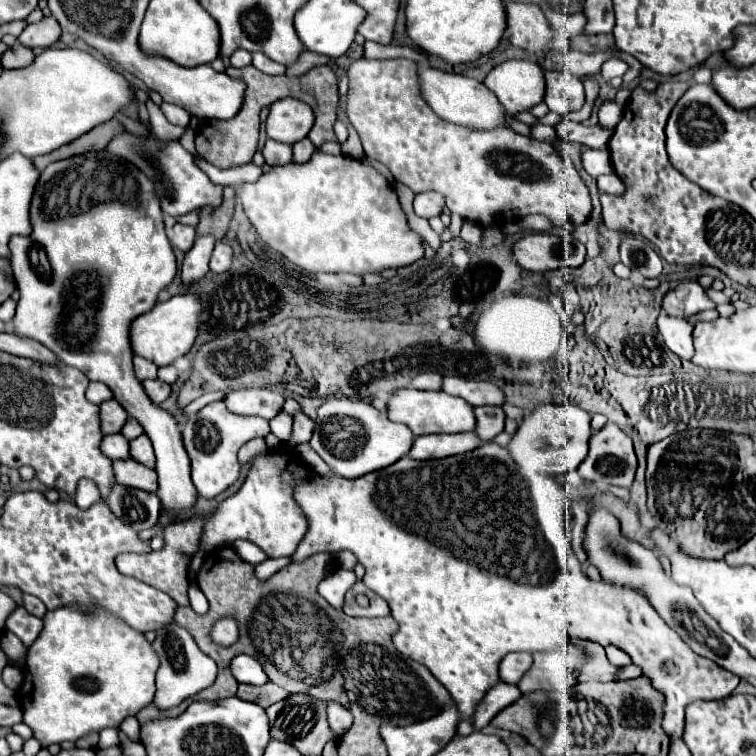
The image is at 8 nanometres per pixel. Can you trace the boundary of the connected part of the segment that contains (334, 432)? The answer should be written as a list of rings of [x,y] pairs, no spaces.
[[[330,396],[318,408],[318,422],[310,440],[312,450],[342,478],[360,478],[378,468],[386,468],[408,454],[414,434],[408,426],[388,420],[384,412],[366,400],[348,400]]]

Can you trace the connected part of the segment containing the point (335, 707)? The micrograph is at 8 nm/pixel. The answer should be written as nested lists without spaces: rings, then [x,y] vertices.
[[[328,702],[328,722],[334,728],[336,736],[340,736],[348,726],[352,726],[352,714],[336,702]]]

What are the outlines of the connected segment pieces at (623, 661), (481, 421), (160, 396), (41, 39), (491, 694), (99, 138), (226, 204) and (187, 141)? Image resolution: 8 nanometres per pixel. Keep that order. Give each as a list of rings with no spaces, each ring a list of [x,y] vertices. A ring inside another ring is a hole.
[[[606,646],[606,654],[608,654],[608,658],[610,658],[610,662],[612,664],[616,664],[616,666],[626,666],[626,664],[632,664],[632,658],[624,652],[624,650],[620,650],[620,648],[616,648],[616,646]]]
[[[476,406],[476,434],[482,440],[492,440],[504,430],[504,410],[500,406]]]
[[[156,378],[156,380],[144,380],[142,384],[144,384],[148,396],[154,400],[154,404],[162,404],[162,402],[170,396],[170,392],[172,392],[170,384],[164,384],[164,382],[158,380],[158,378]]]
[[[46,16],[36,24],[28,24],[20,34],[18,42],[28,48],[48,48],[60,38],[62,30],[54,16]]]
[[[498,682],[494,688],[488,690],[488,694],[484,696],[484,700],[478,704],[472,720],[474,720],[474,728],[480,730],[484,728],[486,724],[490,724],[490,720],[500,712],[504,710],[508,704],[516,702],[518,698],[522,696],[520,688],[516,684],[504,684],[504,682]]]
[[[118,120],[104,122],[104,124],[96,126],[96,128],[92,128],[90,132],[82,134],[74,142],[58,148],[58,150],[54,150],[50,154],[36,156],[34,158],[34,166],[42,172],[48,164],[52,164],[56,160],[64,160],[64,158],[70,158],[70,156],[76,156],[76,154],[84,154],[84,152],[90,152],[90,150],[104,150],[108,146],[108,142],[112,140],[112,136],[118,136],[120,132],[126,132],[126,128]]]
[[[226,186],[224,188],[224,200],[218,208],[212,208],[212,206],[202,208],[200,224],[196,228],[198,236],[212,234],[218,240],[222,240],[226,230],[228,230],[228,224],[232,220],[232,214],[234,214],[234,186]]]
[[[186,126],[186,130],[184,130],[184,134],[182,134],[182,138],[180,138],[180,144],[190,152],[190,154],[194,154],[194,156],[198,156],[198,152],[196,152],[196,148],[194,148],[194,136],[196,136],[196,132],[194,132],[194,128],[190,128],[190,126]]]

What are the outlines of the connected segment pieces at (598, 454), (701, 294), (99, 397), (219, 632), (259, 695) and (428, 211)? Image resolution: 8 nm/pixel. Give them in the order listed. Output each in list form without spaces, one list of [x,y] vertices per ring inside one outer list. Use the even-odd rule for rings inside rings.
[[[608,422],[598,434],[592,436],[590,440],[590,452],[584,460],[584,464],[578,466],[578,474],[584,480],[590,480],[594,484],[612,484],[612,486],[624,486],[630,488],[634,482],[634,474],[638,468],[638,458],[634,454],[632,438],[624,434],[616,424]]]
[[[696,280],[680,282],[674,290],[670,290],[664,296],[662,306],[670,316],[678,316],[678,318],[696,314],[700,310],[716,308],[716,304],[706,296],[706,290]]]
[[[90,382],[88,392],[86,392],[86,398],[92,404],[102,404],[102,402],[106,402],[106,400],[112,398],[112,390],[106,384],[102,384],[102,382]]]
[[[222,618],[214,624],[212,628],[212,640],[216,640],[216,644],[220,646],[230,646],[234,644],[238,638],[238,626],[236,620],[232,618]]]
[[[266,682],[262,686],[254,686],[256,688],[256,704],[274,704],[276,700],[282,700],[286,698],[290,692],[286,692],[284,688],[272,684],[272,682]]]
[[[422,192],[422,194],[416,194],[414,198],[414,212],[422,218],[440,216],[442,206],[444,206],[444,196],[438,192]]]

